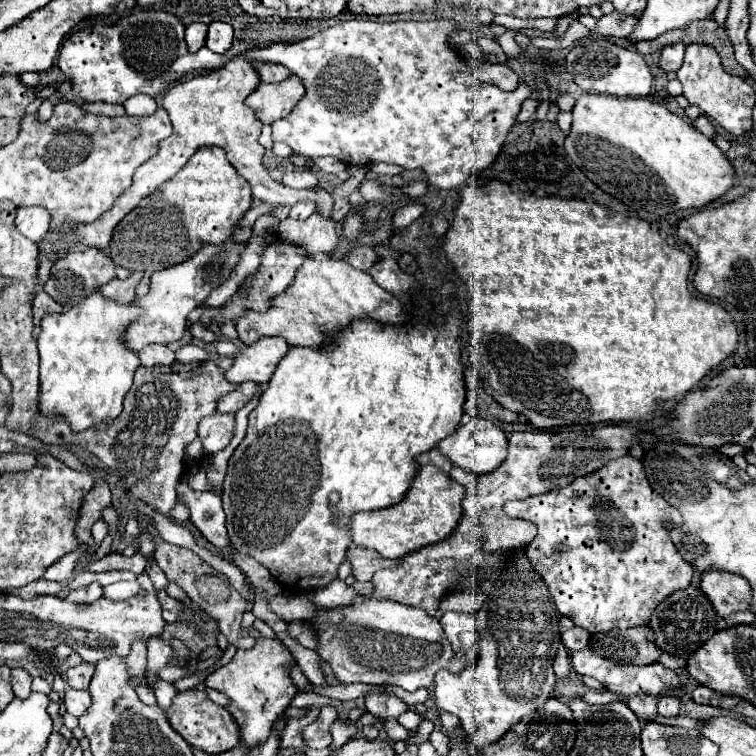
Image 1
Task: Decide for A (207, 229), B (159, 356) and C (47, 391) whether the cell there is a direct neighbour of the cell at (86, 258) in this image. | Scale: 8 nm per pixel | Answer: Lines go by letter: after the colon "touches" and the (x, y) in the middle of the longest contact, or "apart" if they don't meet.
A: touches (111, 258)
B: apart
C: touches (82, 300)

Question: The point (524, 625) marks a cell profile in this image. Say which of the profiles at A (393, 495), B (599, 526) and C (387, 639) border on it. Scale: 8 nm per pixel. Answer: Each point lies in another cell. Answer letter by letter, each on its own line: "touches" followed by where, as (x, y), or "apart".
A: apart
B: touches (542, 581)
C: touches (457, 651)

